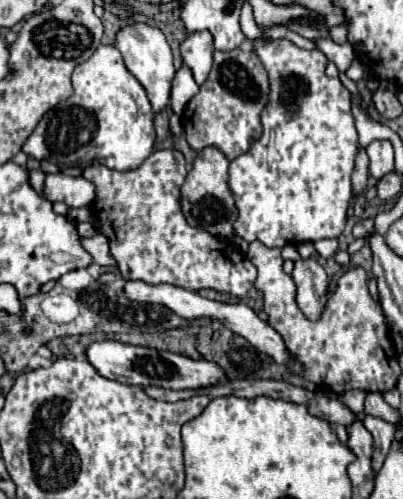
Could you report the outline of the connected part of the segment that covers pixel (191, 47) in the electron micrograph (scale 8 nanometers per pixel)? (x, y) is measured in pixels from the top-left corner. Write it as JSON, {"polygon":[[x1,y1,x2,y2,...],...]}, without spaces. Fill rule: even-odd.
{"polygon":[[207,30,193,32,187,36,187,40,181,44,181,56,183,64,193,70,195,82,203,84,211,72,213,64,213,38]]}

